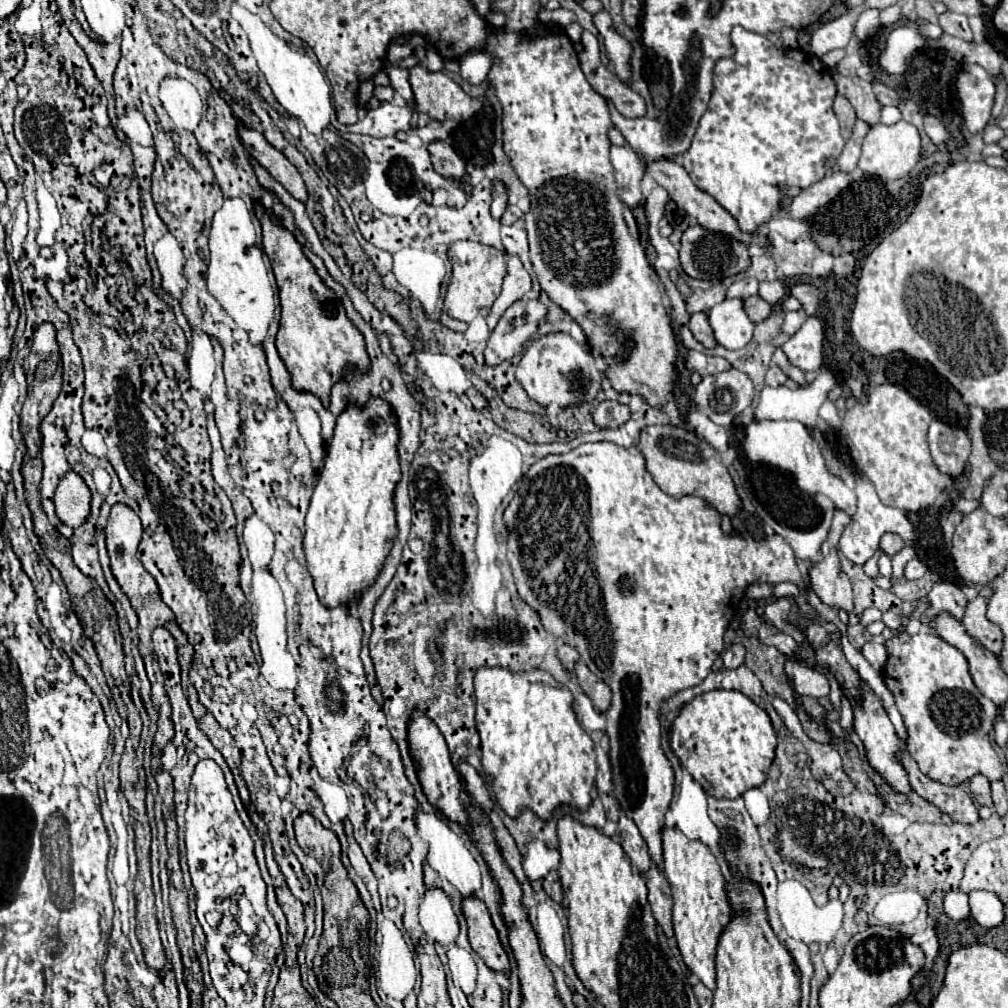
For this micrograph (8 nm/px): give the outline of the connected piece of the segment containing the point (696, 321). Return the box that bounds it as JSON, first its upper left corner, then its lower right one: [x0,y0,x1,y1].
[690,312,716,348]

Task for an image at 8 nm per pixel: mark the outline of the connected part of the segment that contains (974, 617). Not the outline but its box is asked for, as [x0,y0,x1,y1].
[962,596,1002,656]

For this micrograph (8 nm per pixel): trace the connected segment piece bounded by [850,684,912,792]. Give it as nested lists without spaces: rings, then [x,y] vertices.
[[[864,684],[864,698],[862,698],[862,704],[856,704],[854,700],[850,700],[852,706],[854,706],[854,728],[858,732],[858,736],[862,738],[864,742],[864,748],[866,748],[866,756],[868,756],[868,762],[870,766],[882,774],[898,792],[908,792],[912,786],[908,782],[908,774],[906,770],[902,768],[902,764],[896,760],[896,750],[898,748],[904,748],[904,742],[896,736],[894,732],[894,726],[886,714],[886,710],[882,708],[882,704],[876,700],[876,696],[872,694],[872,690],[868,688],[868,684]]]

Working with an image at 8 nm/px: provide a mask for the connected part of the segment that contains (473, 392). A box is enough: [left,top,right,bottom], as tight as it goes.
[466,388,488,410]

